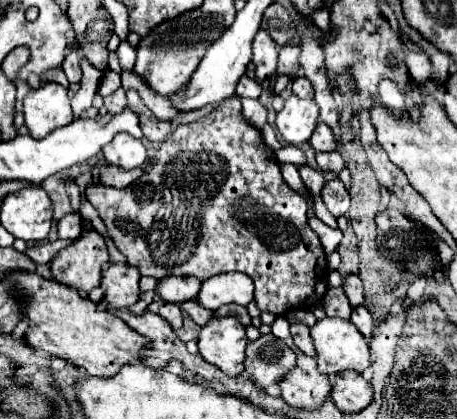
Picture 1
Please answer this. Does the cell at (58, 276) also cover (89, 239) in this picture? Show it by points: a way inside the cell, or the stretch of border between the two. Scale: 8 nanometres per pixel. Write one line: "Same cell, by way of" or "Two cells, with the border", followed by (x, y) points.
Same cell, by way of (65, 279)

